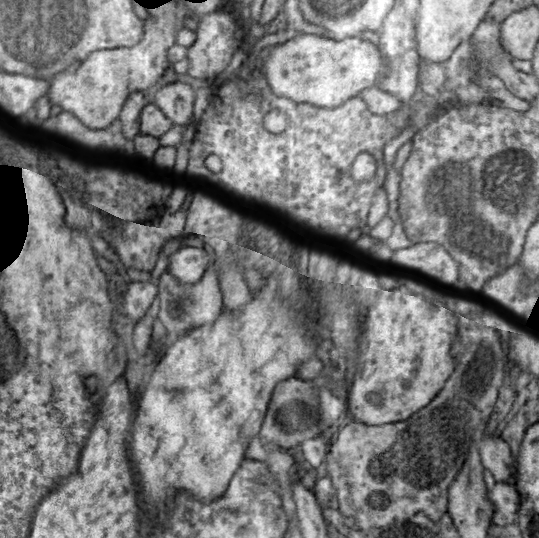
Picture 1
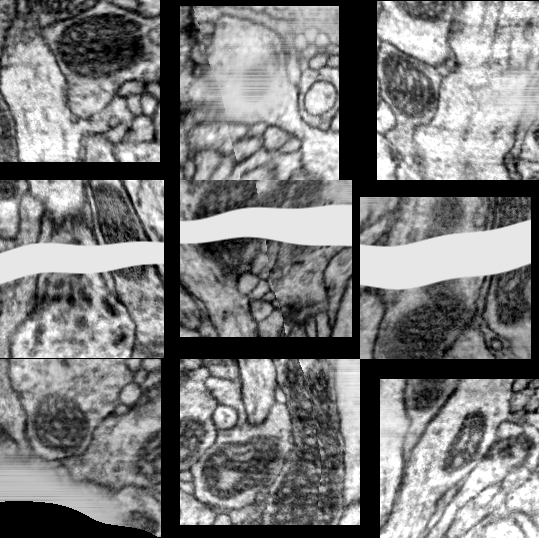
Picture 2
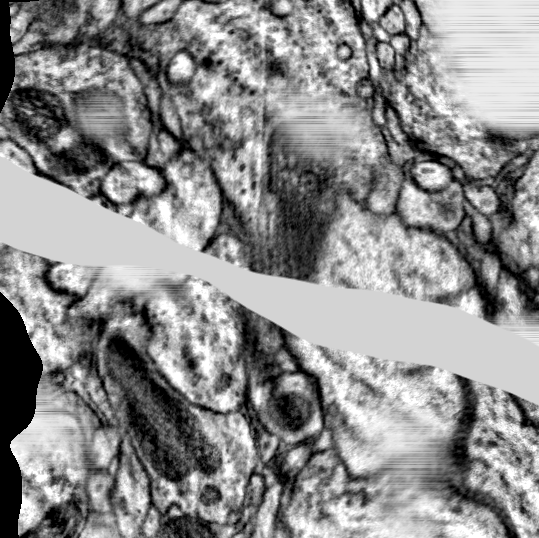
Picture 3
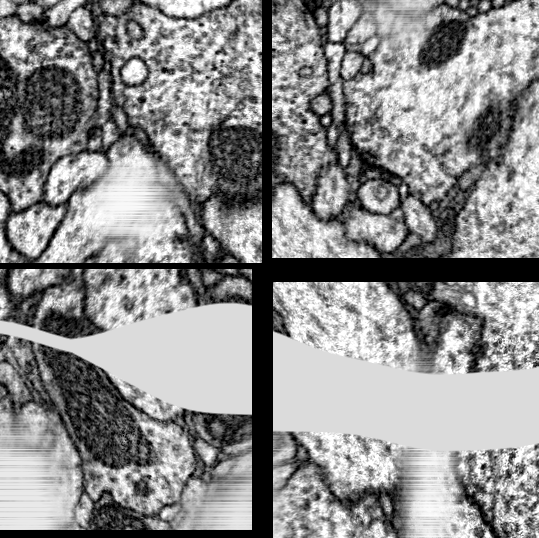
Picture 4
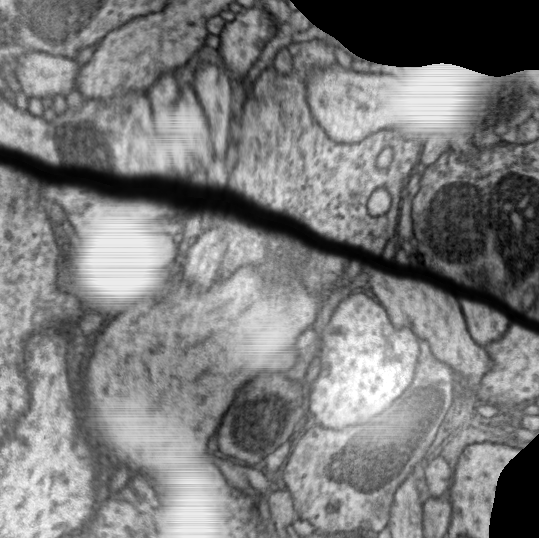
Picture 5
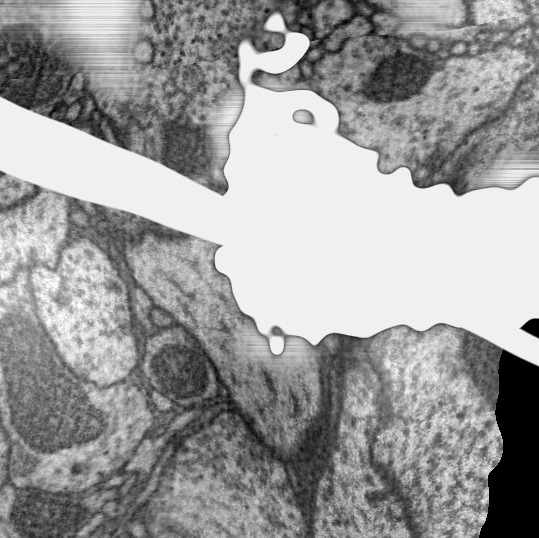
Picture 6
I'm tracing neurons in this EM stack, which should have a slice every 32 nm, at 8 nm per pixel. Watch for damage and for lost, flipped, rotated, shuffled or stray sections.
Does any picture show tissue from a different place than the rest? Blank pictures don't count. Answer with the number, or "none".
2

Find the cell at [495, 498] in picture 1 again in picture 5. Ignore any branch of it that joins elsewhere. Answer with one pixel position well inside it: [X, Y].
[437, 516]

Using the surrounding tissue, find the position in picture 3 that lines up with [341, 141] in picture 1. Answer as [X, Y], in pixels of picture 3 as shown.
[205, 32]

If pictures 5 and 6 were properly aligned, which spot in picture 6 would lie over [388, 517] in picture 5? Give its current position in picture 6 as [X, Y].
[8, 470]

